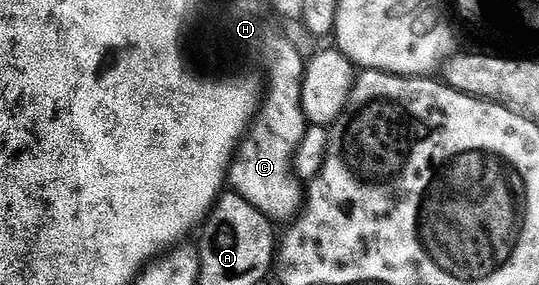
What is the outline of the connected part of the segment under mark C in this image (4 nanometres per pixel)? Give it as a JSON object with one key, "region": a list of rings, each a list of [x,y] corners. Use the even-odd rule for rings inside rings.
{"region":[[[293,106],[289,112],[268,112],[262,116],[249,127],[228,169],[227,183],[231,191],[246,198],[250,206],[257,208],[269,220],[291,221],[302,208],[302,180],[296,173],[295,163],[297,148],[303,142],[306,129],[304,110]]]}

